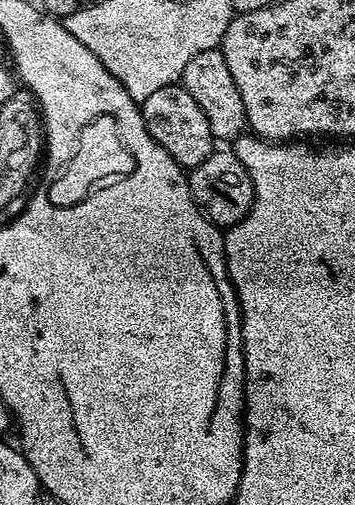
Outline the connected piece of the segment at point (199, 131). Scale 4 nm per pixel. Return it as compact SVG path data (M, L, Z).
M173 85L156 90L146 101L140 104L140 112L144 118L146 129L174 161L185 169L202 165L206 157L210 157L214 150L214 140L210 133L210 124L206 122L206 113L198 106L198 101L190 97L190 93L183 85Z

